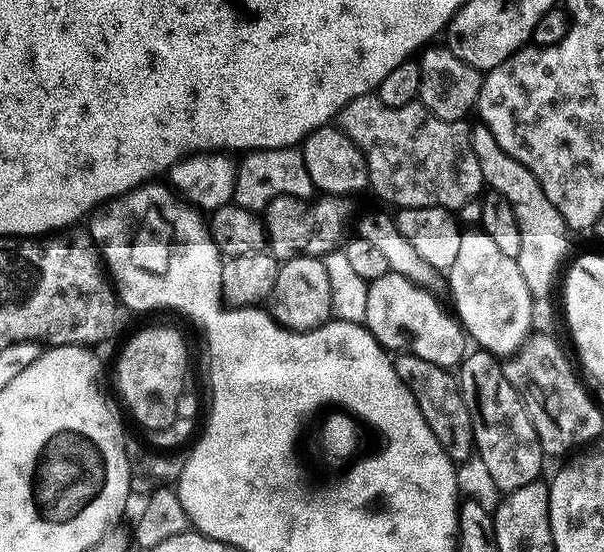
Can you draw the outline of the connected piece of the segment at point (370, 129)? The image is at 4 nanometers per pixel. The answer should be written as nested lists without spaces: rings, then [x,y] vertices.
[[[368,95],[350,101],[340,111],[337,125],[367,158],[370,192],[395,205],[396,210],[441,207],[457,211],[465,203],[476,200],[484,188],[466,120],[437,119],[418,100],[410,101],[405,107],[385,107],[377,95]]]

